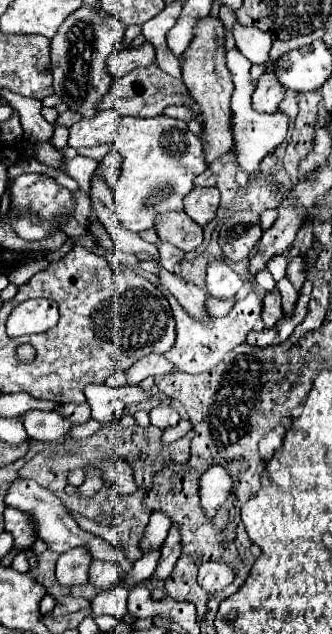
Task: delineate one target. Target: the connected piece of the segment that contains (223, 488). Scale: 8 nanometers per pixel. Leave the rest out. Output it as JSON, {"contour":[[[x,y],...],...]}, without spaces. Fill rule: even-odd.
{"contour":[[[211,465],[199,479],[199,497],[205,517],[213,519],[231,493],[233,477],[229,477],[229,471],[223,465]]]}

